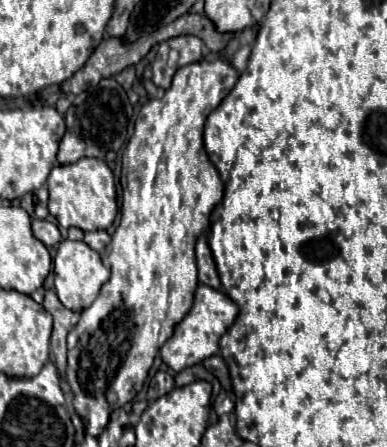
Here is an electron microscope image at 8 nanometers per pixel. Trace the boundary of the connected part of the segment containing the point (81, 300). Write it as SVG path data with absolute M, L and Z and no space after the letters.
M63 240L57 248L53 270L55 270L55 292L61 300L61 304L73 312L81 312L81 310L89 308L93 304L93 300L97 298L105 280L109 280L109 270L103 266L99 254L95 250L91 250L85 242Z

